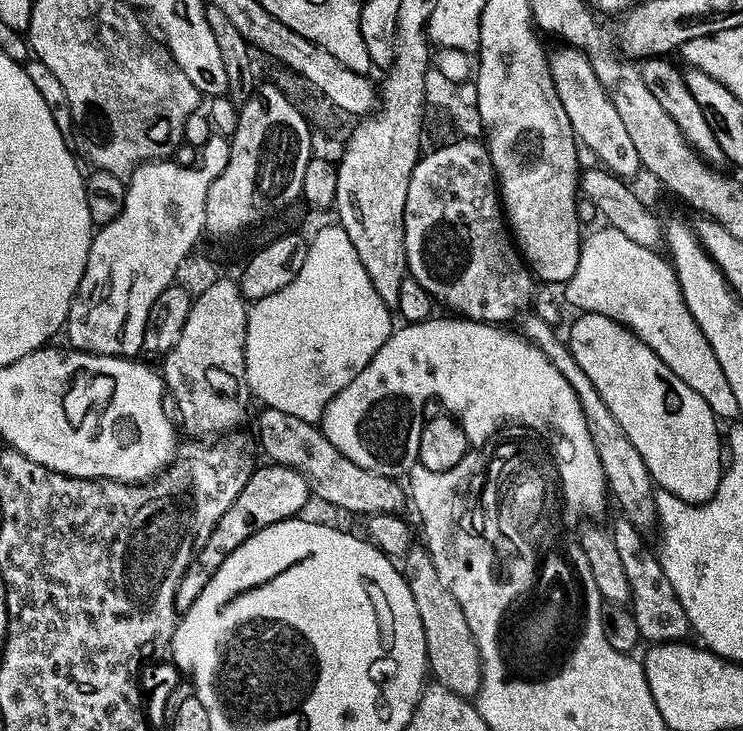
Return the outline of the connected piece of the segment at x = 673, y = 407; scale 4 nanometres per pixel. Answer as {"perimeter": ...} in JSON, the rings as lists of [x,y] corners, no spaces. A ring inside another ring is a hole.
{"perimeter":[[[585,312],[577,317],[568,336],[566,335],[568,349],[572,352],[574,362],[578,364],[582,374],[586,374],[586,378],[590,378],[594,390],[598,390],[602,402],[606,402],[606,410],[610,410],[610,414],[616,419],[618,426],[626,434],[626,438],[630,438],[634,450],[638,450],[642,462],[648,467],[648,473],[652,475],[653,485],[657,489],[665,488],[669,497],[685,500],[687,504],[703,504],[716,493],[716,487],[722,475],[722,436],[721,433],[720,436],[716,433],[718,418],[710,410],[710,406],[706,406],[706,398],[702,398],[702,394],[694,394],[694,390],[690,390],[690,386],[686,386],[686,382],[682,382],[682,378],[678,378],[676,371],[670,366],[666,366],[662,362],[662,358],[658,358],[658,354],[654,354],[654,350],[650,350],[650,346],[643,344],[628,328],[623,328],[618,322],[614,322],[611,316],[603,316],[597,312]]]}

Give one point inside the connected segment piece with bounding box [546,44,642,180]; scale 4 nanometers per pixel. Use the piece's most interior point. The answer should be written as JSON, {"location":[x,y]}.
{"location":[595,121]}

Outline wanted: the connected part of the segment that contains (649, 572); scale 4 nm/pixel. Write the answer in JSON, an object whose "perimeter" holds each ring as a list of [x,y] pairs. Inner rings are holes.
{"perimeter":[[[622,514],[612,522],[610,527],[611,540],[614,548],[618,550],[618,555],[623,565],[630,592],[630,611],[636,622],[640,637],[647,643],[675,643],[683,641],[691,631],[691,624],[686,618],[682,604],[678,601],[677,594],[662,570],[660,559],[657,553],[648,548],[639,528],[629,522],[628,518]]]}

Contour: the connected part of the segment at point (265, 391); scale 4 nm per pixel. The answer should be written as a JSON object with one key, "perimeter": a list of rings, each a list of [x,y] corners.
{"perimeter":[[[332,222],[325,228],[320,228],[316,232],[313,240],[309,239],[306,244],[304,253],[304,261],[298,270],[298,274],[289,282],[282,290],[275,291],[274,294],[267,295],[266,298],[255,301],[248,312],[248,320],[245,326],[245,342],[244,342],[244,379],[246,388],[253,392],[261,401],[261,405],[269,408],[277,408],[282,410],[282,414],[294,414],[294,418],[302,418],[306,422],[316,424],[321,419],[324,407],[336,397],[346,386],[350,386],[350,382],[354,382],[354,378],[359,372],[372,361],[374,354],[388,340],[394,331],[394,323],[392,324],[392,312],[388,305],[384,304],[382,298],[376,292],[375,287],[368,276],[366,269],[363,268],[362,262],[359,261],[358,252],[354,248],[354,243],[347,236],[344,228],[339,223]]]}

